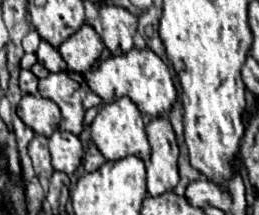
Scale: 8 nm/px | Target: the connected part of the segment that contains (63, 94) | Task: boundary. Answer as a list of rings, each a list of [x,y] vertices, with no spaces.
[[[63,70],[49,74],[39,80],[39,94],[53,100],[61,110],[61,130],[67,130],[75,136],[83,130],[83,116],[89,108],[99,106],[103,100],[85,84],[85,78],[79,72]]]

